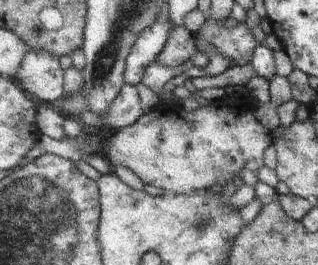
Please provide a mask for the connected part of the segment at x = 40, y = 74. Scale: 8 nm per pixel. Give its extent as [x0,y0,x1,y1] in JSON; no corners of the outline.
[16,49,64,102]

